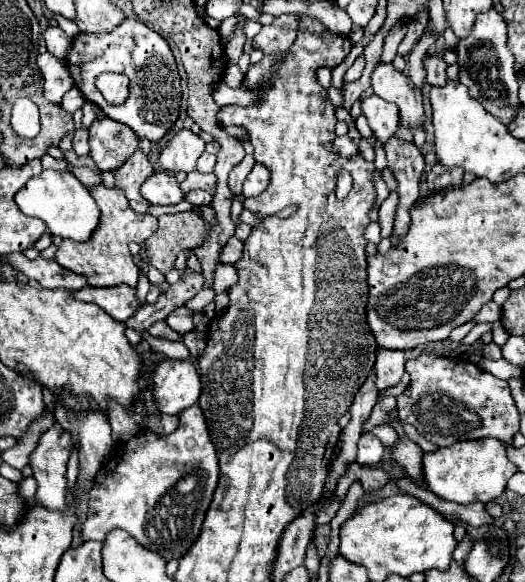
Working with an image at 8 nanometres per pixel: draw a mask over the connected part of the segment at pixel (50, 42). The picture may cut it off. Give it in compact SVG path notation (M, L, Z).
M49 28L45 32L45 42L47 42L47 50L65 64L67 62L67 52L69 52L73 40L61 28Z

